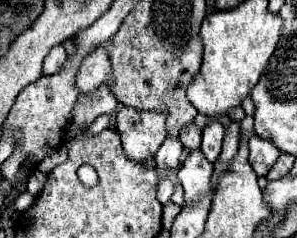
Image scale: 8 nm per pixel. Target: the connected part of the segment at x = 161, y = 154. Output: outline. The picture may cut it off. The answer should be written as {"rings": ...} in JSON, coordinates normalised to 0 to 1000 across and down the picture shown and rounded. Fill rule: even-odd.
{"rings":[[[559,576],[559,592],[545,601],[545,618],[525,643],[525,702],[539,718],[593,710],[606,643],[613,643],[613,601],[599,601],[599,576]]]}

